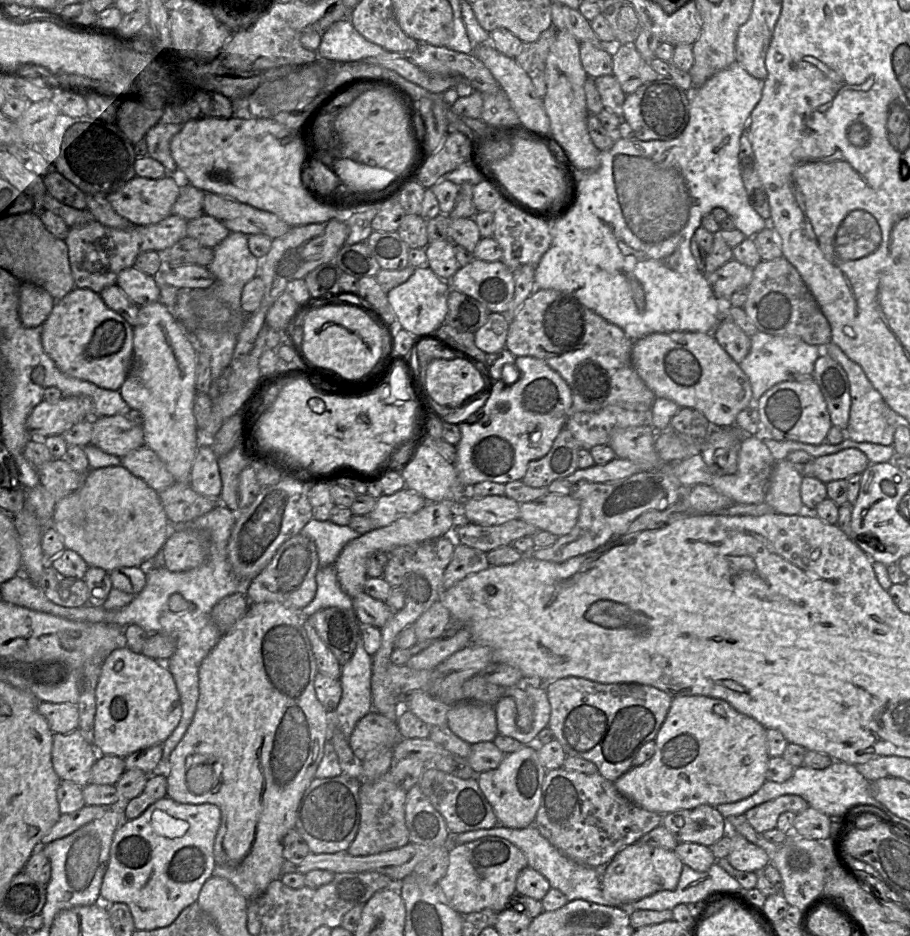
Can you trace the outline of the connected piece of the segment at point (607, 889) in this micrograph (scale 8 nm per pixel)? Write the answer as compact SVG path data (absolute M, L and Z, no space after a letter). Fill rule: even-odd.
M634 843L619 851L602 869L601 890L605 898L630 903L677 887L684 863L674 850Z

